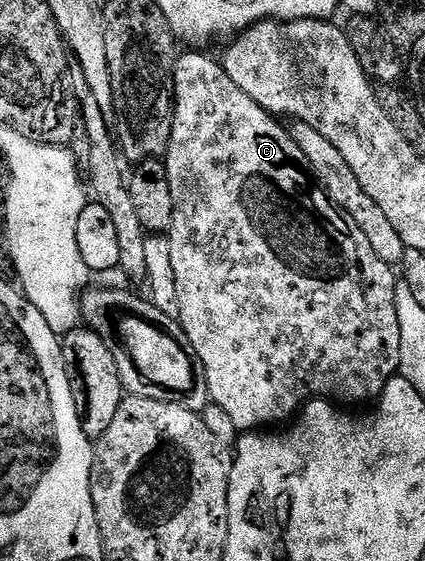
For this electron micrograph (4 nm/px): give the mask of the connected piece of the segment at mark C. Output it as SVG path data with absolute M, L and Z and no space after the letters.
M179 53L174 69L172 140L164 155L174 205L169 237L173 275L176 276L176 296L179 297L177 320L184 328L188 340L192 340L196 356L200 356L204 364L211 403L228 412L228 417L232 419L232 424L236 424L239 432L258 432L263 428L277 427L293 419L307 402L315 398L325 398L335 404L373 403L381 398L391 378L398 374L400 364L400 320L396 316L396 288L399 279L394 278L395 267L376 256L364 232L360 232L358 225L338 209L334 199L322 189L308 156L300 152L300 144L296 144L289 129L278 122L281 121L260 108L260 104L256 104L256 100L252 100L248 92L240 92L240 88L232 84L232 76L228 76L217 57Z

